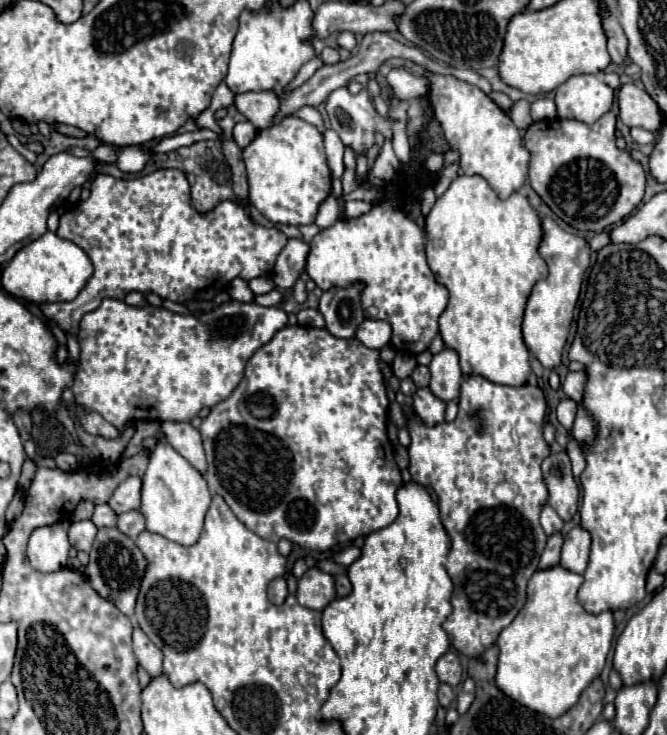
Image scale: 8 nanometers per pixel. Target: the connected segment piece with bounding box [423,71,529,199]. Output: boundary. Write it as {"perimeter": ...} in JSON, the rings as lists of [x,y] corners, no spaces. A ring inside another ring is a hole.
{"perimeter":[[[425,71],[429,81],[429,101],[433,115],[439,121],[445,139],[459,153],[459,165],[465,175],[481,175],[493,187],[493,191],[507,199],[521,189],[523,179],[527,177],[529,151],[521,145],[519,129],[513,125],[511,117],[485,95],[475,85],[461,81],[453,75],[439,75]]]}

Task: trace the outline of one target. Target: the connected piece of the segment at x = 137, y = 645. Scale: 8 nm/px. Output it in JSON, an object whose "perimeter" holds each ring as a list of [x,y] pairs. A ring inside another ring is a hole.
{"perimeter":[[[135,627],[135,631],[133,631],[133,653],[135,653],[139,665],[151,677],[159,677],[163,673],[163,667],[161,667],[163,653],[153,645],[153,641],[149,641],[149,637],[145,637],[145,633],[141,633],[139,627]]]}

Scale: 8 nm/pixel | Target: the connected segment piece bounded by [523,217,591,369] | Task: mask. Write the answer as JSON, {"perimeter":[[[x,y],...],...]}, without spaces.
{"perimeter":[[[543,217],[541,227],[543,227],[543,237],[539,243],[539,255],[547,263],[549,275],[543,281],[537,281],[537,285],[531,291],[531,297],[525,309],[525,319],[523,319],[523,339],[529,351],[547,369],[553,369],[555,365],[561,365],[561,351],[567,343],[573,311],[581,291],[583,273],[589,267],[591,249],[583,237],[567,233],[551,217]]]}

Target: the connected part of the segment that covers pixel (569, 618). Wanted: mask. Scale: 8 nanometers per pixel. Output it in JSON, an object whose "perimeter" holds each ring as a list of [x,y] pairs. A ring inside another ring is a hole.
{"perimeter":[[[563,567],[547,569],[545,573],[537,571],[527,585],[527,601],[517,613],[513,623],[505,627],[497,639],[499,647],[499,665],[495,675],[495,685],[515,703],[529,707],[531,711],[543,713],[551,719],[567,713],[577,701],[583,689],[601,673],[605,667],[607,653],[613,641],[613,613],[605,611],[601,615],[591,615],[581,609],[577,601],[577,589],[581,587],[581,575],[569,573]]]}

